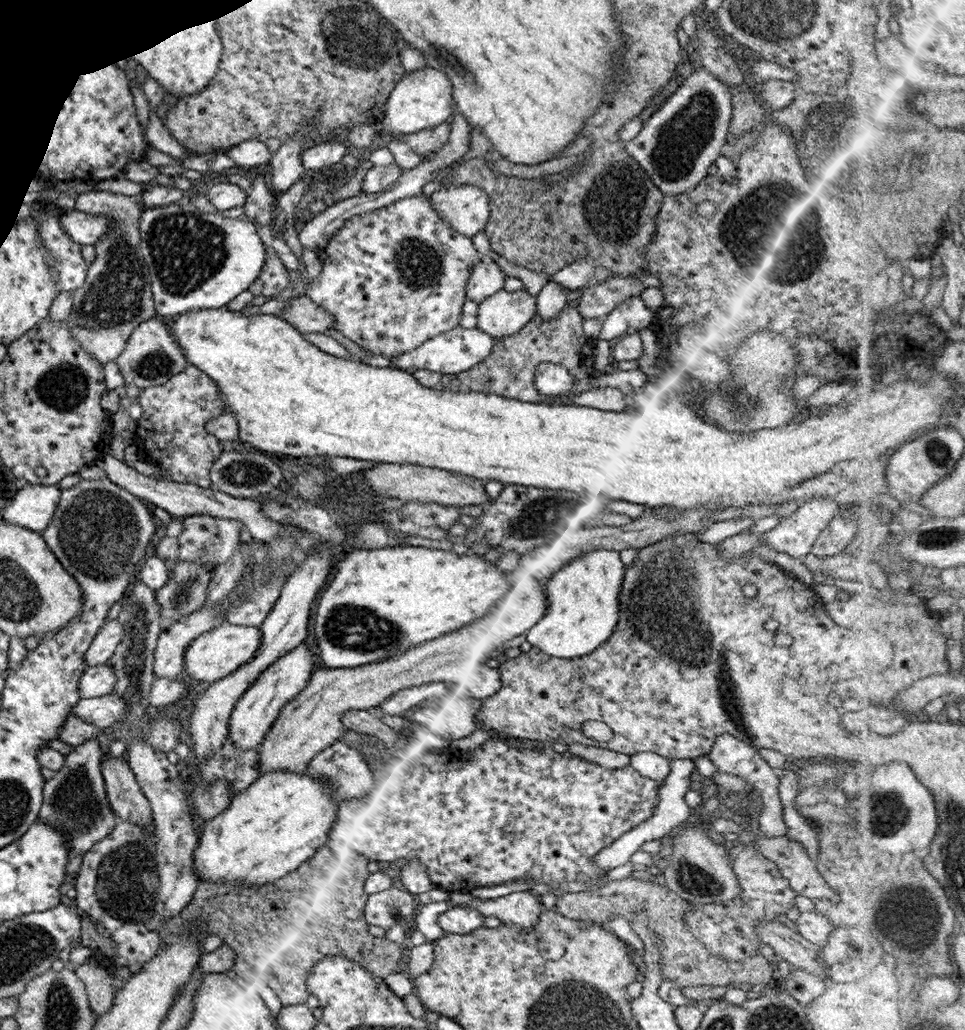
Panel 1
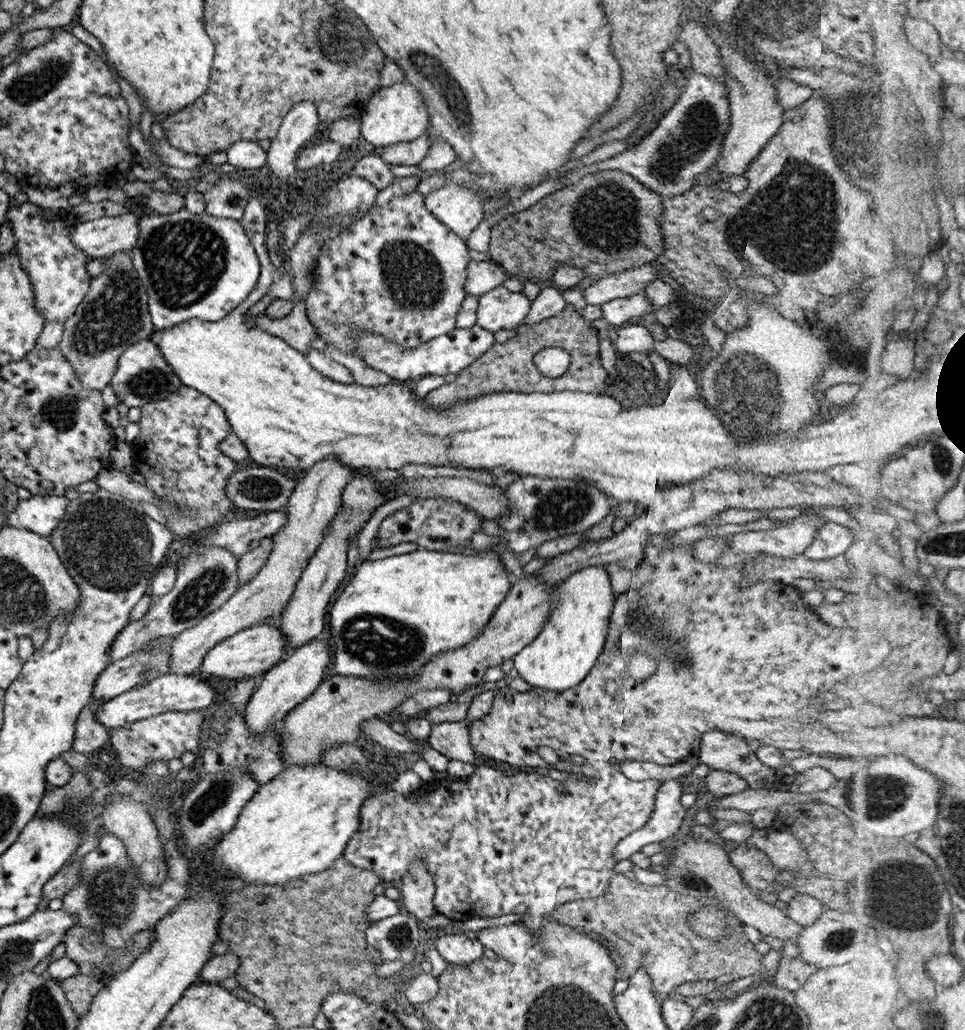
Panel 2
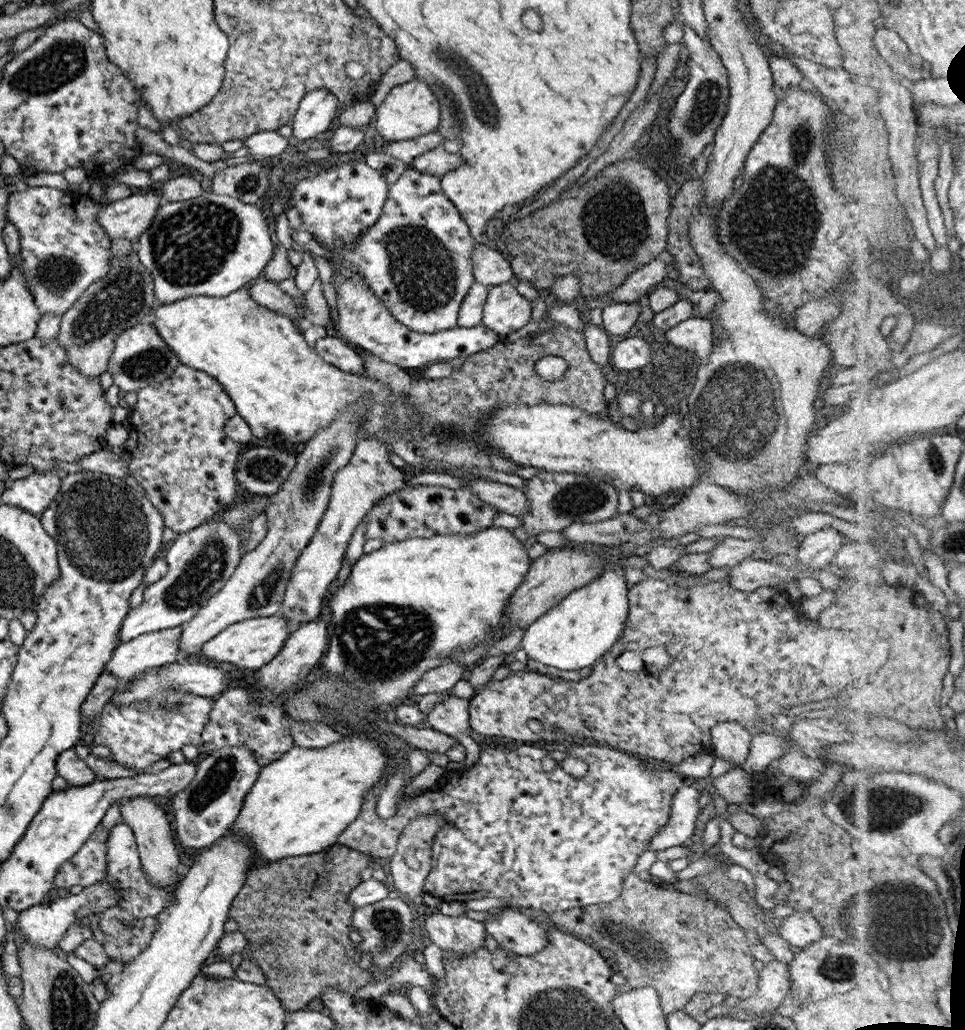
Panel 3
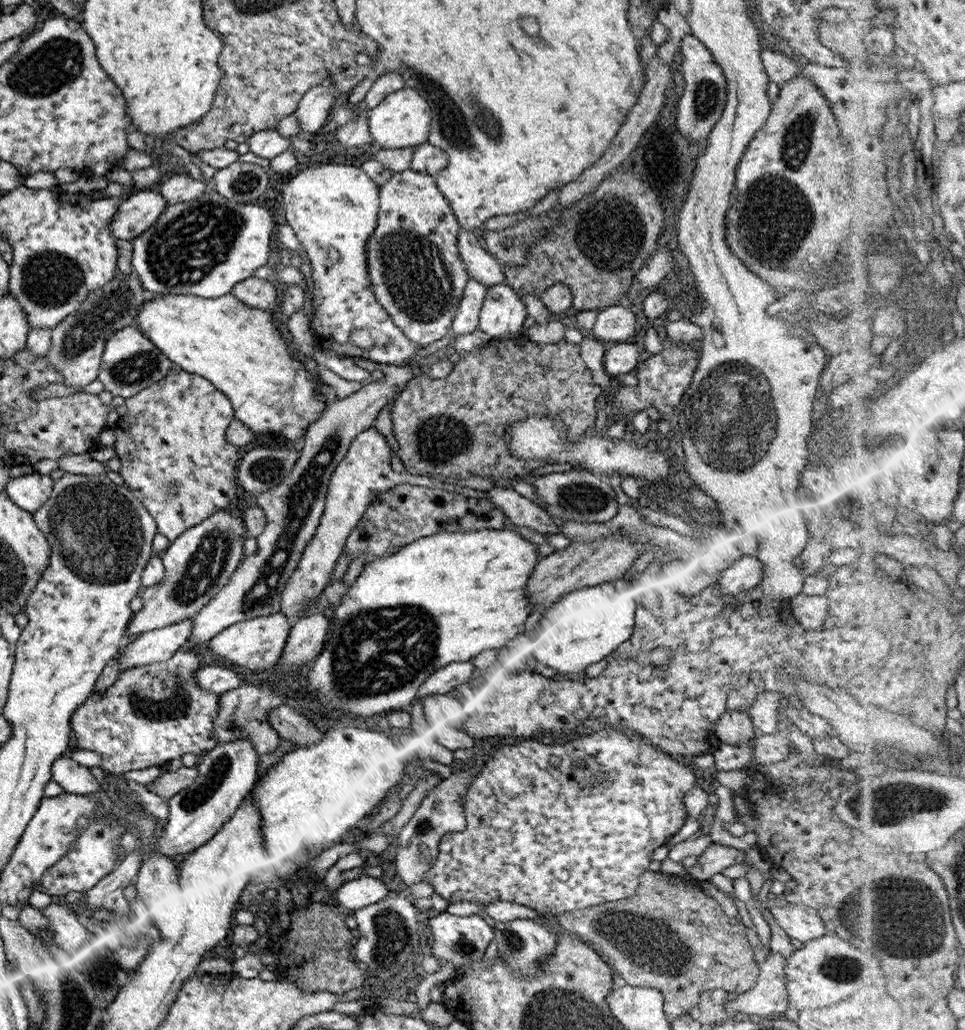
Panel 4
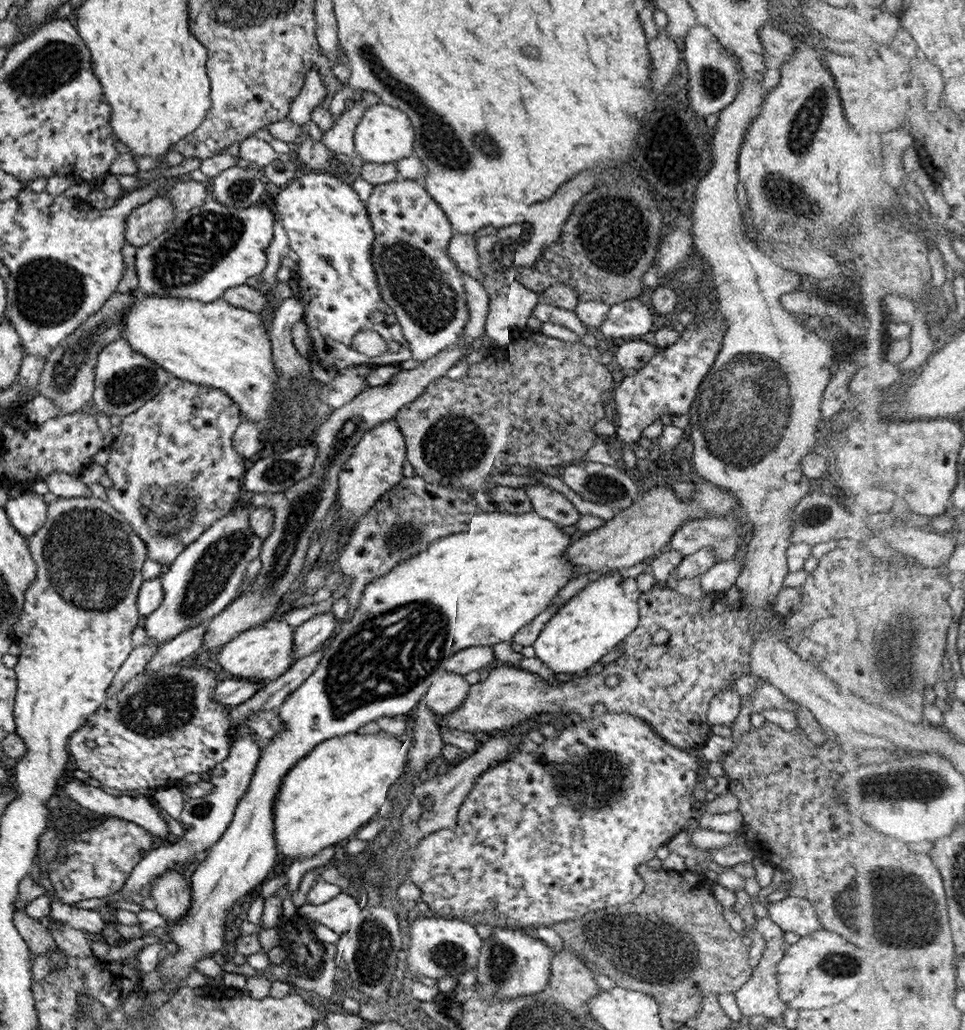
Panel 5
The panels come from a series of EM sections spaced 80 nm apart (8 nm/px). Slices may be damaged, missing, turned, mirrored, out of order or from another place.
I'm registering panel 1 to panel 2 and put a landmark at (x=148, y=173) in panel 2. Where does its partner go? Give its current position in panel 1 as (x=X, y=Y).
(x=155, y=166)

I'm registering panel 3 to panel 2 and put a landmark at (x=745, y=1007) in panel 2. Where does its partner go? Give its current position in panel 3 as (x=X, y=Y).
(x=750, y=1024)

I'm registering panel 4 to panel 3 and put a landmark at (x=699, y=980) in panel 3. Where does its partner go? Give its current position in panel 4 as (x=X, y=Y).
(x=704, y=977)

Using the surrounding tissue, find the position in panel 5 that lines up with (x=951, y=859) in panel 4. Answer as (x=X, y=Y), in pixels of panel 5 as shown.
(x=944, y=848)

